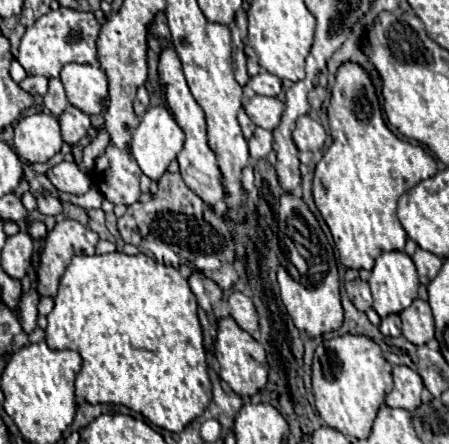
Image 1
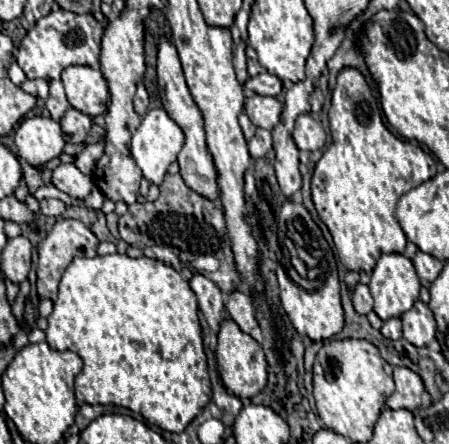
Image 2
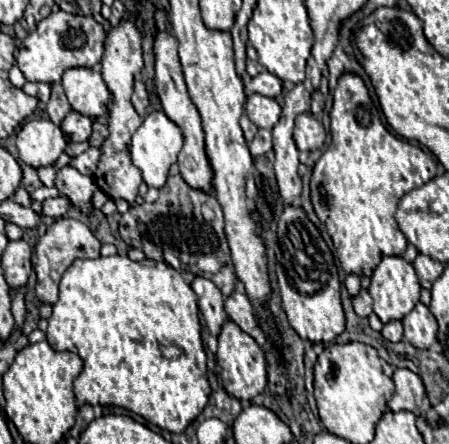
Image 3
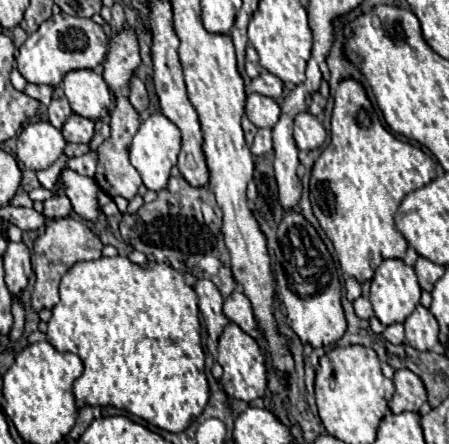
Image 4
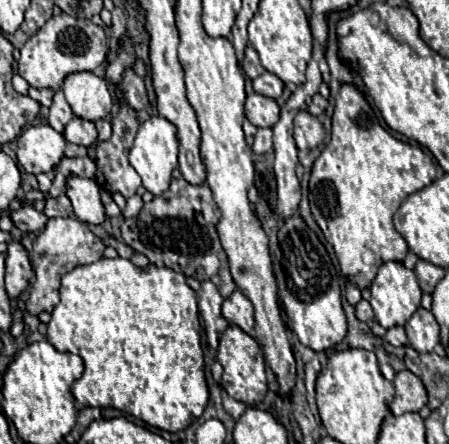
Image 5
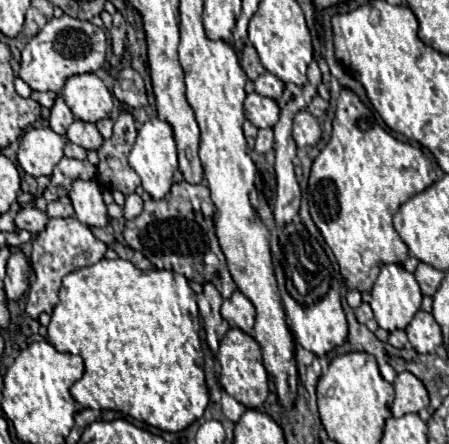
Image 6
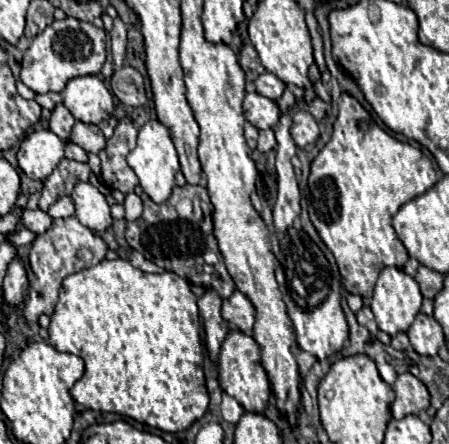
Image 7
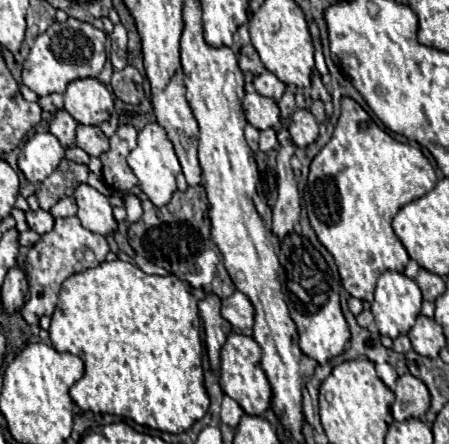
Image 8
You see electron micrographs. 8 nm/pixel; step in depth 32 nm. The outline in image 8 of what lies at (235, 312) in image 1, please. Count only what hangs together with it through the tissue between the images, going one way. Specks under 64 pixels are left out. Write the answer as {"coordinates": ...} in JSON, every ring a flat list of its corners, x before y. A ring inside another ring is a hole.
{"coordinates":[[236,290,232,296,222,300,222,316,234,328,250,334,252,324,254,324,254,306,242,292]]}

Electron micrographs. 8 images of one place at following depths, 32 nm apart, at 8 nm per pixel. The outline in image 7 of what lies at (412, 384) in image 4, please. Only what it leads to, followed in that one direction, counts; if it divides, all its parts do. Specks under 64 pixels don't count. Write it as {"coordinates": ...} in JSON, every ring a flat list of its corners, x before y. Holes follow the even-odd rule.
{"coordinates":[[404,372,396,378,394,392,396,392,396,400,392,406,392,414,396,418,408,416,408,414,418,414,420,410,426,410,430,404,426,386,410,372]]}

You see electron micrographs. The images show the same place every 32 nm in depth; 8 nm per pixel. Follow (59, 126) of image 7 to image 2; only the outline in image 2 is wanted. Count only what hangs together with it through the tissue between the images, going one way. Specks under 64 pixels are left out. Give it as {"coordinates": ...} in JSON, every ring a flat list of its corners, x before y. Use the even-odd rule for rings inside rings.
{"coordinates":[[60,80,50,82,50,94,46,98,46,108,54,120,60,120,60,116,64,116,64,112,68,108,68,100,66,100]]}

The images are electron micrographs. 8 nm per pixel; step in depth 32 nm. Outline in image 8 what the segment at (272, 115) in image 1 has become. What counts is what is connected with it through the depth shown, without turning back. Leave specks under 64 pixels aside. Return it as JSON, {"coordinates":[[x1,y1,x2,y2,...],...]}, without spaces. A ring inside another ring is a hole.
{"coordinates":[[248,92,242,104,244,104,246,120,258,130,274,128,280,122,280,110,276,102,266,96,260,96,258,92]]}

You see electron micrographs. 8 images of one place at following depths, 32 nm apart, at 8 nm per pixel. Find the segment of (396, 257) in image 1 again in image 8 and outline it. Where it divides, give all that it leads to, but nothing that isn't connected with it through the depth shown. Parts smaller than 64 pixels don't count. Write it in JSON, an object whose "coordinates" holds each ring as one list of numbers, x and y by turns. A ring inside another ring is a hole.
{"coordinates":[[392,270,380,274,372,300,372,314,380,334,390,338,408,334,420,314,420,306,422,294,412,278]]}

